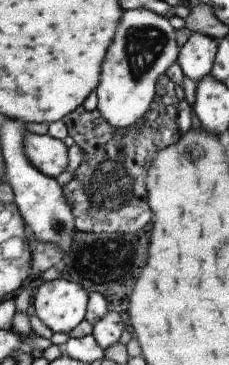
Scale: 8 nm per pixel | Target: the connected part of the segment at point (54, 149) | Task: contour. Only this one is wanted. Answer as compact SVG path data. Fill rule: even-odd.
M25 132L22 142L23 154L41 174L55 178L66 170L68 148L63 141L49 135L37 135Z

